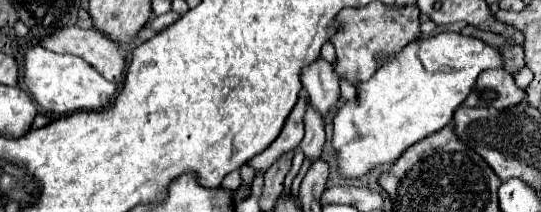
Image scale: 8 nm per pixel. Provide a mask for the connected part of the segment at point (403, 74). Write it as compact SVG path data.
M437 33L419 37L395 57L381 57L369 81L357 83L357 103L345 101L333 117L333 151L341 179L359 179L379 165L391 165L417 141L437 133L471 93L481 71L503 67L497 49L475 37Z

